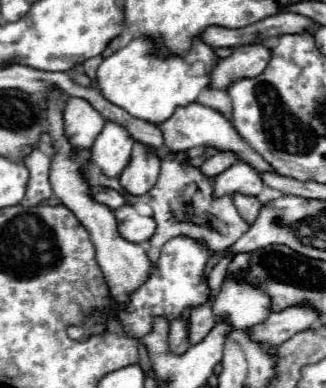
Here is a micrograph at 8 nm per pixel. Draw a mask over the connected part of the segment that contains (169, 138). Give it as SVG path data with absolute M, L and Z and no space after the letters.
M193 102L193 104L189 104L189 106L181 106L181 108L175 110L175 114L173 114L169 120L165 120L165 122L161 122L161 124L157 124L157 126L159 126L159 130L163 132L165 146L167 146L171 152L189 150L189 148L193 148L193 146L203 146L203 148L213 146L213 148L217 148L217 150L221 150L221 152L223 152L223 150L235 152L235 154L239 156L239 160L245 158L245 162L253 162L253 166L257 166L257 170L261 170L261 172L275 172L275 170L271 168L271 164L265 162L265 160L237 134L237 130L229 124L229 120L227 120L225 116L221 116L217 110L209 108L209 106L203 106L203 104L197 104L197 102Z

